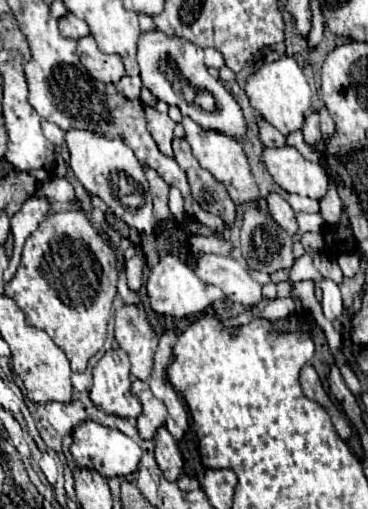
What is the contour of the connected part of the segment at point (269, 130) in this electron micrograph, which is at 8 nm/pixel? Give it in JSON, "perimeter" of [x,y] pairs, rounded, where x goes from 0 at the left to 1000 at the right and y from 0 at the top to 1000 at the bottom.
{"perimeter":[[[707,236],[707,275],[712,275],[712,283],[723,291],[766,291],[766,287],[777,287],[777,267],[761,263],[723,236]]]}

